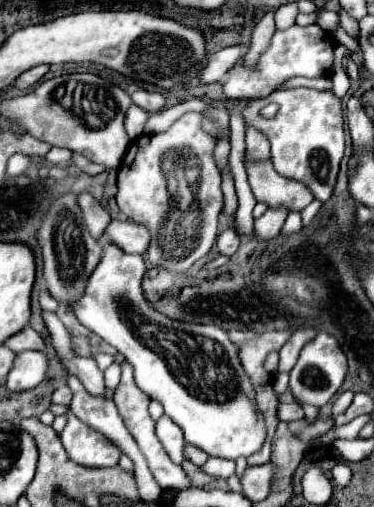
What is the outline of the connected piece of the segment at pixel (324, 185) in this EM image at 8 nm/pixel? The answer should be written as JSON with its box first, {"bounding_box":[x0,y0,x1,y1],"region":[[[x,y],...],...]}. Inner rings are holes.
{"bounding_box":[241,87,345,201],"region":[[[307,87],[279,89],[265,99],[247,99],[241,117],[245,125],[255,127],[269,139],[271,161],[277,173],[303,181],[319,201],[327,201],[331,197],[339,173],[339,161],[345,151],[341,99],[333,91],[317,91]],[[267,103],[279,105],[279,111],[273,119],[263,119],[259,113]]]}

